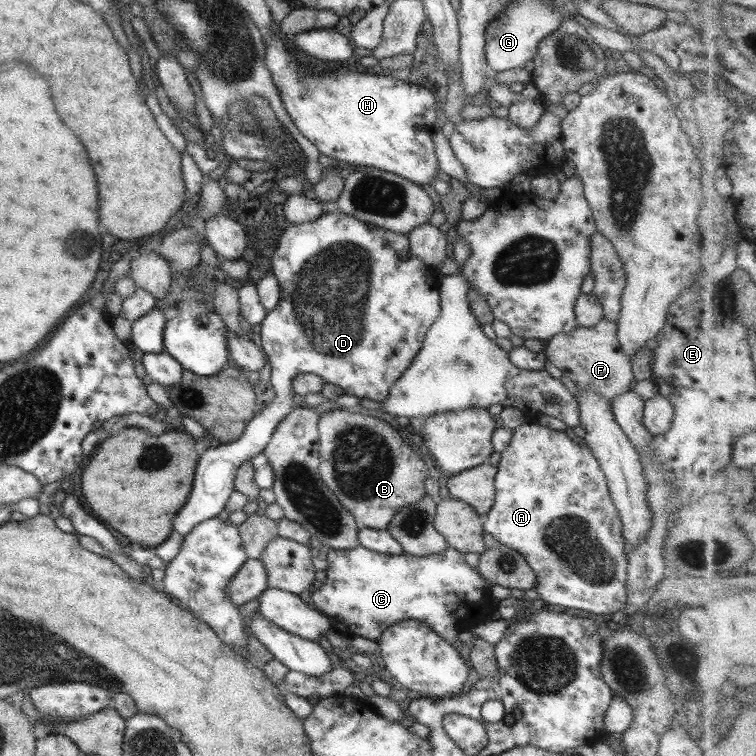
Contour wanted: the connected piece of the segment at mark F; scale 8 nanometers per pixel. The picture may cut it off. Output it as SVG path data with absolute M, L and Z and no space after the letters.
M603 318L590 329L578 326L572 332L553 336L546 342L544 351L547 360L573 380L578 388L596 391L611 402L615 396L629 391L634 382L631 360L621 347L617 332L617 323Z

